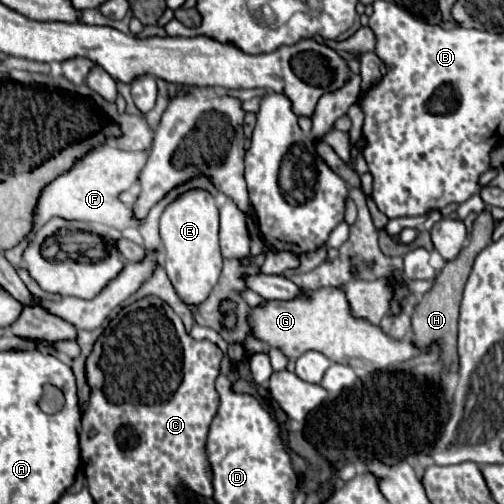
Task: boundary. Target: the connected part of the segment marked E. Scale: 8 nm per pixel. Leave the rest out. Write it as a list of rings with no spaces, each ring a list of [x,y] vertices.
[[[194,189],[170,203],[160,219],[160,237],[164,267],[174,291],[186,305],[202,305],[212,287],[218,283],[222,271],[222,255],[218,247],[218,207],[212,195],[202,189]]]

